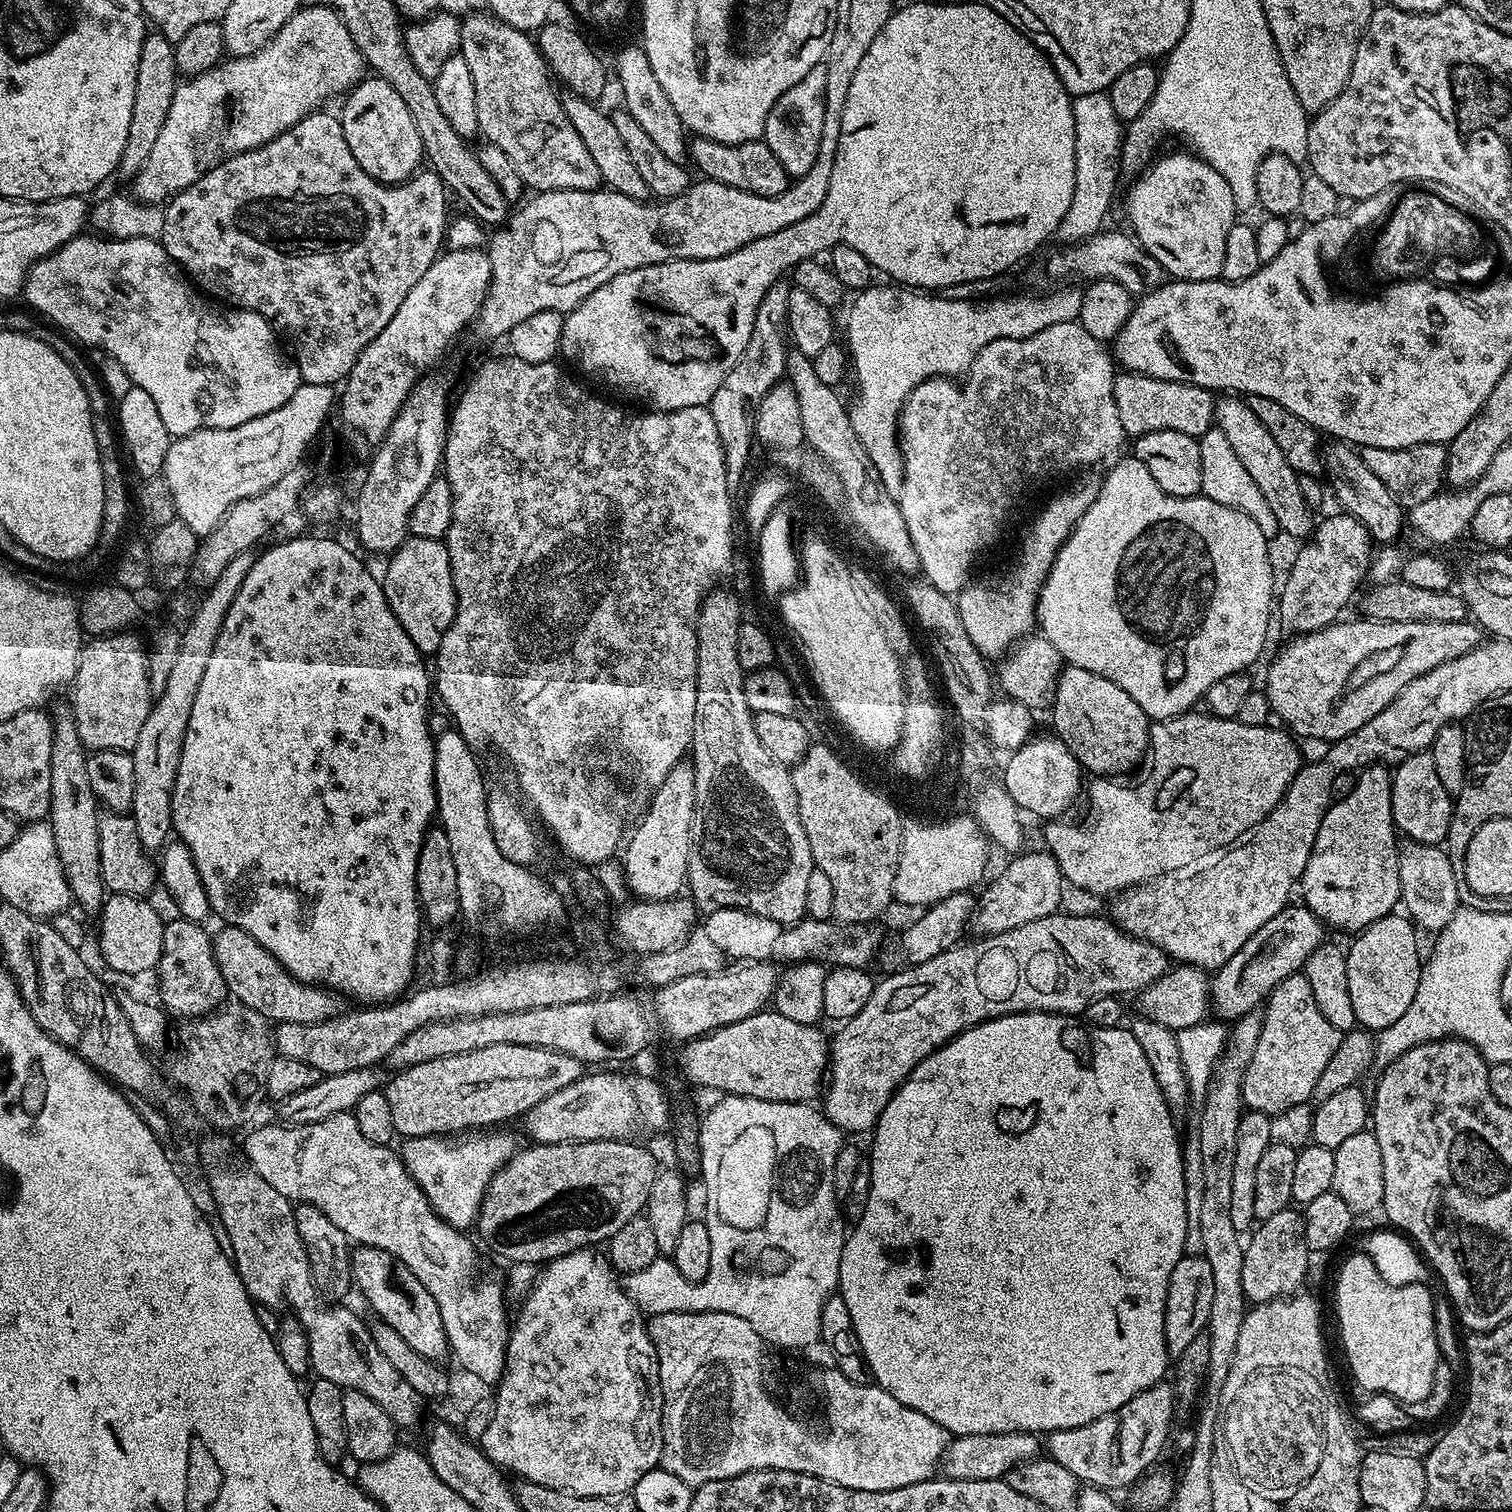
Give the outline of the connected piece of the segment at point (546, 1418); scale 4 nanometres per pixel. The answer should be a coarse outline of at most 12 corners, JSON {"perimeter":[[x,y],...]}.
{"perimeter":[[609,1257],[543,1265],[479,1447],[571,1496],[664,1449],[660,1363]]}

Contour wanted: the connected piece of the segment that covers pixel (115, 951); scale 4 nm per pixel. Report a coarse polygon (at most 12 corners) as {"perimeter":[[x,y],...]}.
{"perimeter":[[114,892],[99,911],[100,952],[124,976],[159,965],[166,920]]}

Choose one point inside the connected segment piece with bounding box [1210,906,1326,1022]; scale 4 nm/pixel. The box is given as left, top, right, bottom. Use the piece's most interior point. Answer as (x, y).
(1280, 949)

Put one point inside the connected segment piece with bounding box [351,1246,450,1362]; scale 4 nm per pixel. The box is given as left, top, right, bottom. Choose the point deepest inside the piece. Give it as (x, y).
(398, 1298)

